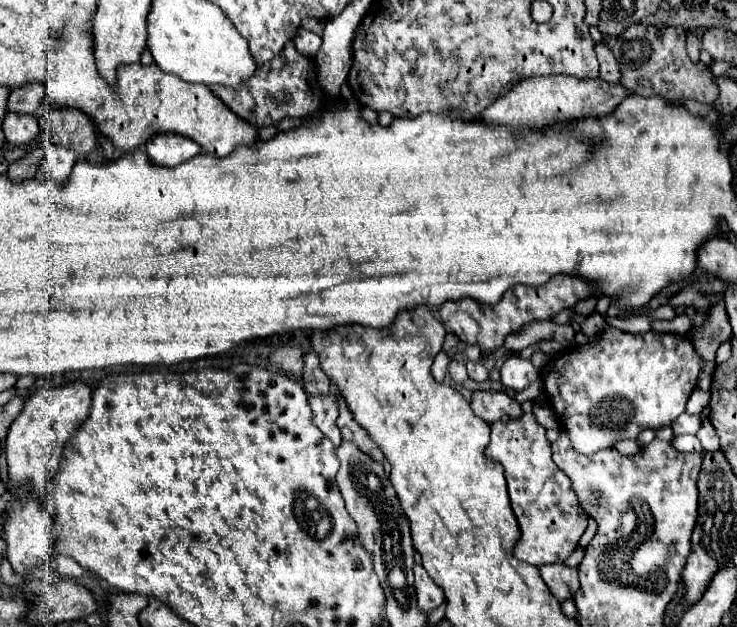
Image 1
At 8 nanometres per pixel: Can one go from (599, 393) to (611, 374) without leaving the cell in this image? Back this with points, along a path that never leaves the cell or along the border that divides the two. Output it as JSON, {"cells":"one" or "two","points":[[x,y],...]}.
{"cells":"one","points":[[603,385]]}

